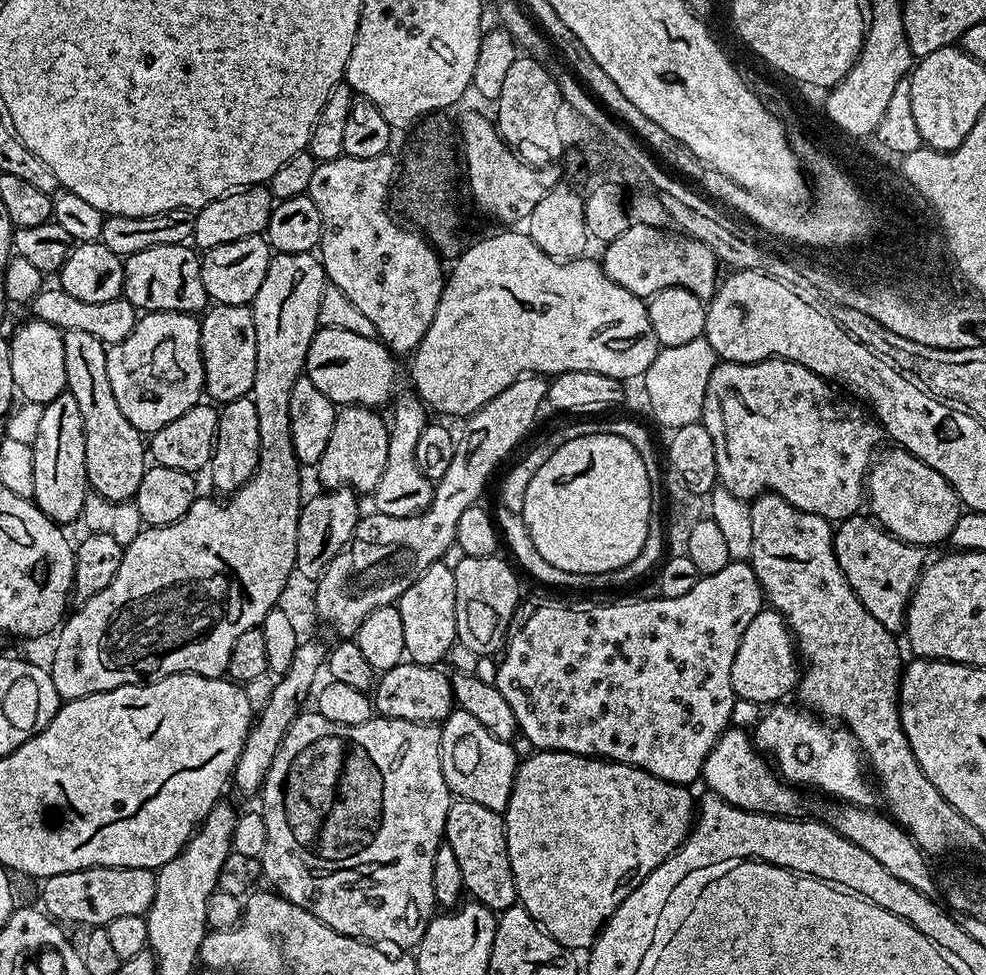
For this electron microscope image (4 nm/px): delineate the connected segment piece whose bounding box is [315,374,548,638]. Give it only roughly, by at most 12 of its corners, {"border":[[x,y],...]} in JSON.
{"border":[[525,374],[467,417],[432,505],[373,511],[316,583],[316,615],[355,637],[456,542],[548,399]]}

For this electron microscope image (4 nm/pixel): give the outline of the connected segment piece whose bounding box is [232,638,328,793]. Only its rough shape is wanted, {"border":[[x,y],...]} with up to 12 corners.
{"border":[[299,643],[248,731],[232,779],[259,793],[327,645]]}

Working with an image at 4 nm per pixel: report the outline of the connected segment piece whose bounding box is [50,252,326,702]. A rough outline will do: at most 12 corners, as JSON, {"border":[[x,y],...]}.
{"border":[[324,265],[250,305],[256,472],[127,541],[59,625],[67,702],[223,677],[296,570],[290,390]]}

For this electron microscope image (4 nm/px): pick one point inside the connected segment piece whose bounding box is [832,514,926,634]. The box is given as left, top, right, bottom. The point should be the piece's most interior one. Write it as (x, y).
(882, 570)

